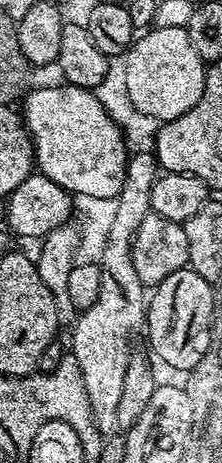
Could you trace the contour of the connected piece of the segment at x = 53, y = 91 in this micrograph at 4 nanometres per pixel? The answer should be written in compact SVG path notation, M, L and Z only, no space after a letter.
M34 86L23 99L23 118L33 138L36 170L73 195L116 199L123 189L127 162L122 130L90 88L60 86Z

